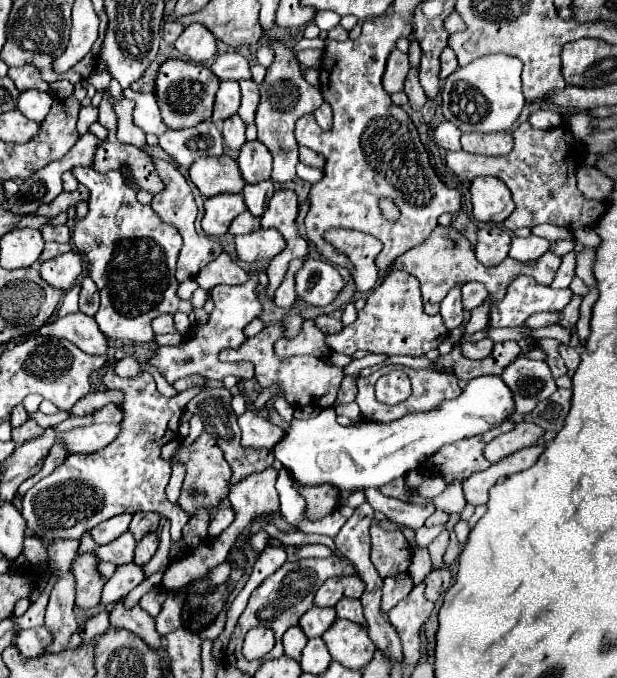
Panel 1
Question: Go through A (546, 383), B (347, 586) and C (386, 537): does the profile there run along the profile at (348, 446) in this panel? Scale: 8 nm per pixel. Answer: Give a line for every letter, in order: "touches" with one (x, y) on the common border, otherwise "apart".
A: touches (509, 390)
B: apart
C: apart

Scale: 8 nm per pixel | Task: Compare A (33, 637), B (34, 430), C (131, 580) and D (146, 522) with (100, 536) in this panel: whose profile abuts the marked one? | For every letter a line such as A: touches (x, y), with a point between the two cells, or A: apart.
A: apart
B: apart
C: apart
D: touches (130, 522)

